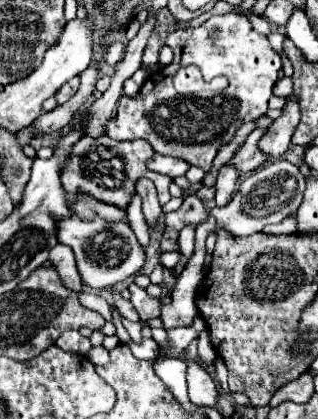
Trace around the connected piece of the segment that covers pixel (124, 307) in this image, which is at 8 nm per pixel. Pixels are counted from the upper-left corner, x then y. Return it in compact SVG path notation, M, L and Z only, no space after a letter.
M111 290L111 296L113 296L115 308L121 312L123 318L127 318L127 320L131 320L131 322L139 322L139 314L137 314L137 310L133 308L133 304L131 304L129 300L123 300L121 294L115 292L115 290Z

